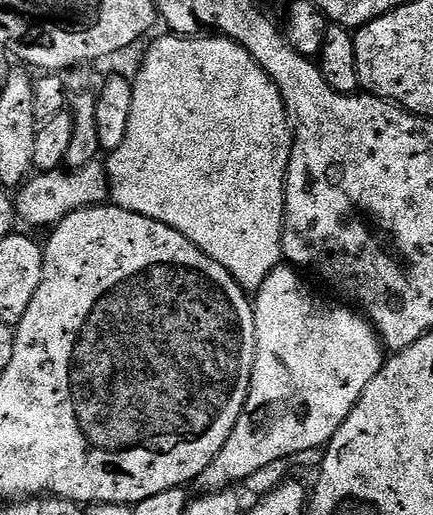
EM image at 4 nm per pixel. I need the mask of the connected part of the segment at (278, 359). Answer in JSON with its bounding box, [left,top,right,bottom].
[197,267,384,493]

